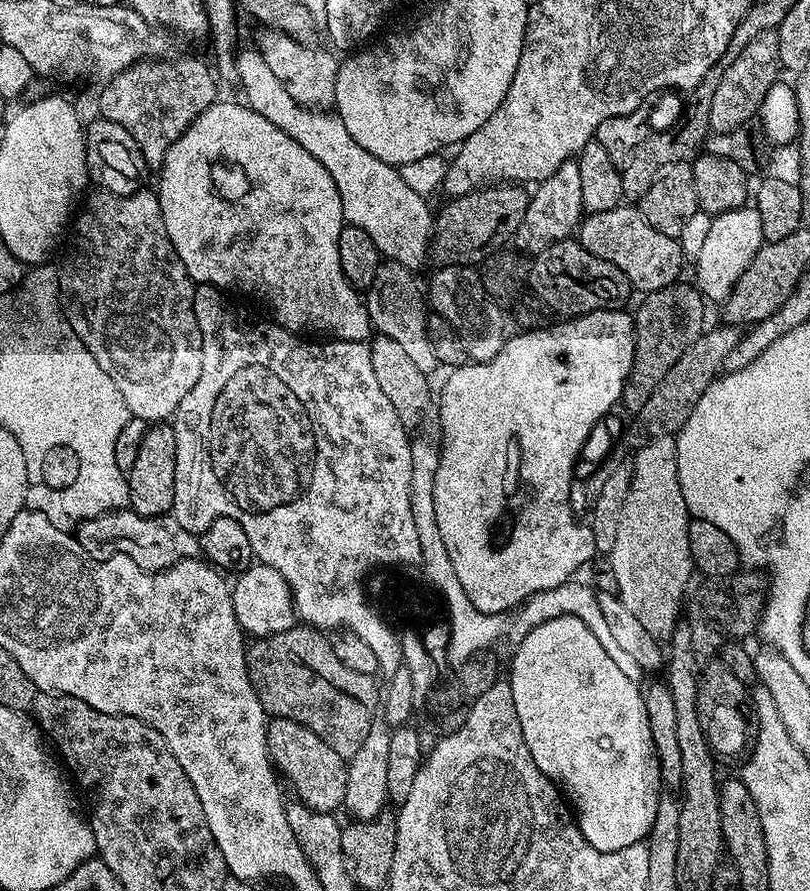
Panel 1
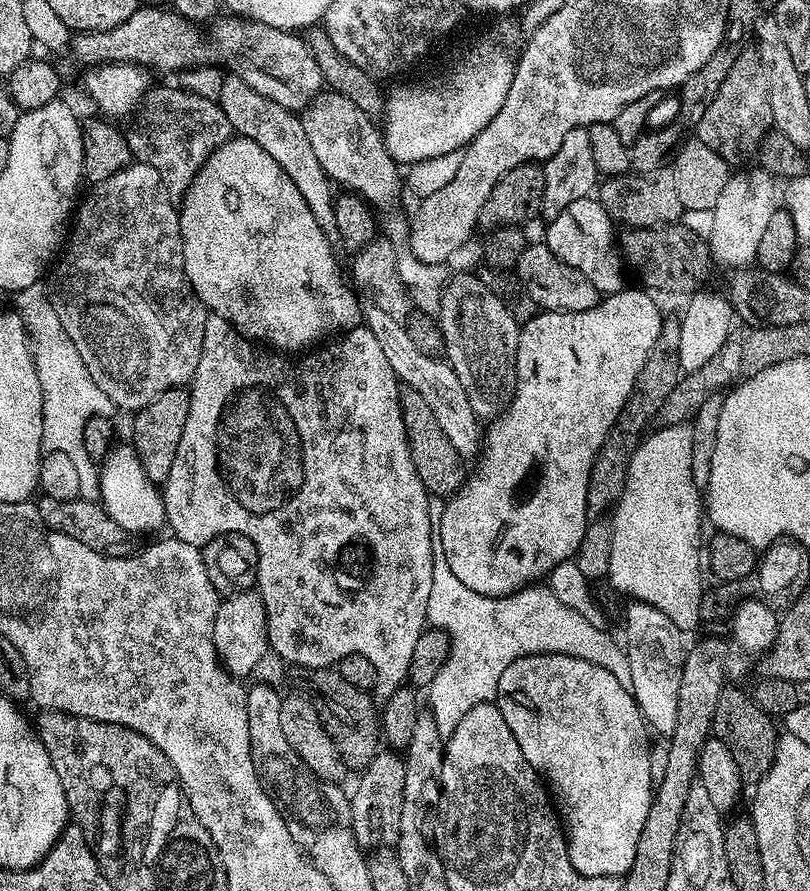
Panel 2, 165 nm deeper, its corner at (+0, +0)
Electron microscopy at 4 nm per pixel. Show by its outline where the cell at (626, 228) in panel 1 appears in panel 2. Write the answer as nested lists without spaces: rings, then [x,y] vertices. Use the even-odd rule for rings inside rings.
[[[591,195],[578,198],[578,202],[570,202],[562,214],[555,216],[553,220],[547,221],[548,233],[542,236],[543,243],[548,245],[549,250],[558,254],[566,266],[574,266],[574,270],[582,270],[590,282],[602,294],[622,292],[626,287],[624,272],[626,265],[621,257],[618,247],[618,232],[614,227],[611,216],[600,205],[599,199]]]

